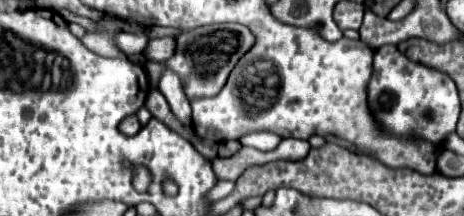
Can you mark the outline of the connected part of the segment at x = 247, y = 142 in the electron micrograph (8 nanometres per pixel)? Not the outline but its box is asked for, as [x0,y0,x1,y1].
[240,131,279,150]

